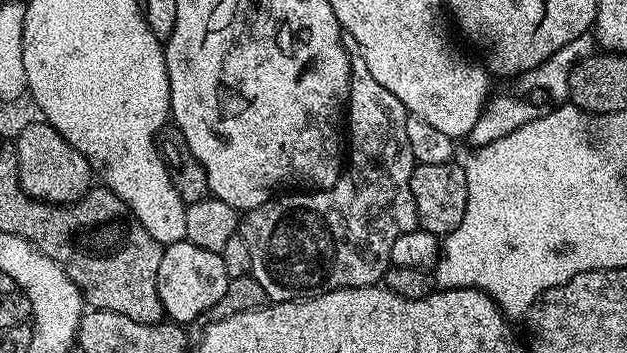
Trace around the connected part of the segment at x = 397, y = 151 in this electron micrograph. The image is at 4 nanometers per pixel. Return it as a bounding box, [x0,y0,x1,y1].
[240,33,418,302]

